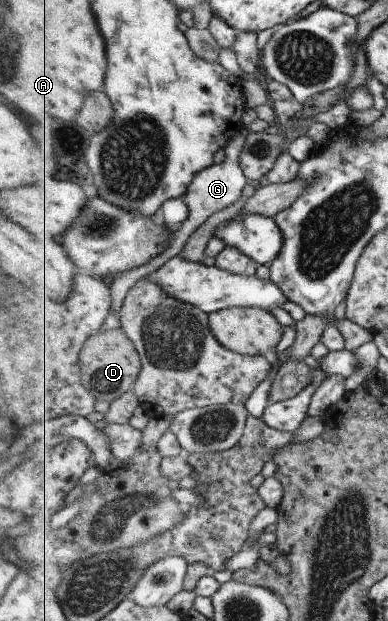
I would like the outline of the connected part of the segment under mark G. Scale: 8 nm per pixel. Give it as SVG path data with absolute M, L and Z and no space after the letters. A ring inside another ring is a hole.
M248 128L238 133L229 142L229 145L224 148L224 161L219 164L214 163L209 169L198 172L197 176L192 181L192 184L190 184L188 192L186 192L186 195L183 197L184 203L188 208L187 217L178 224L176 231L173 233L173 238L169 240L169 244L164 251L152 258L146 264L122 272L116 279L112 280L110 286L110 290L112 290L112 308L110 308L110 310L114 310L115 312L118 310L120 312L123 301L134 283L151 272L154 272L154 270L158 270L158 268L160 268L160 266L166 263L170 258L181 253L188 238L193 233L200 230L202 224L212 217L214 213L229 210L234 204L236 204L236 202L238 202L238 198L242 198L242 192L244 192L246 184L248 184L248 177L246 176L245 170L242 170L241 156L248 136L250 136L250 130L248 130Z

